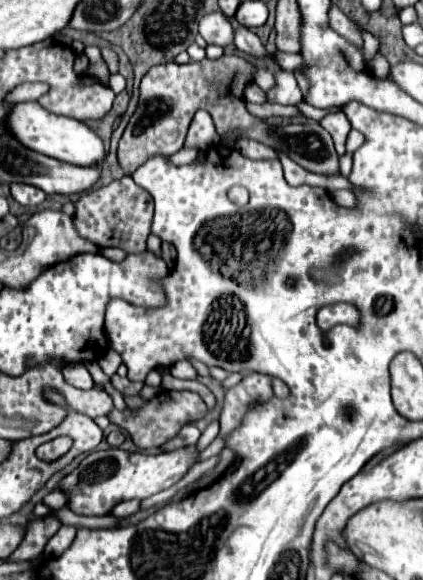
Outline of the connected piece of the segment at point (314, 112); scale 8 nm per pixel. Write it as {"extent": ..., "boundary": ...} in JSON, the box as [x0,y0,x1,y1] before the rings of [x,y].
{"extent":[295,103,339,121],"boundary":[[[299,103],[299,105],[295,105],[307,119],[313,119],[313,121],[319,121],[319,119],[323,119],[323,115],[327,115],[327,113],[331,113],[331,111],[339,111],[339,109],[327,109],[327,111],[321,111],[321,109],[315,109],[315,107],[311,107],[311,105],[307,105],[307,103]]]}

